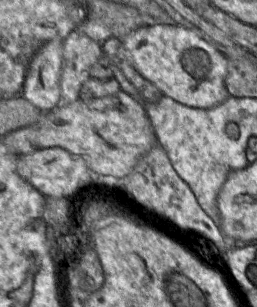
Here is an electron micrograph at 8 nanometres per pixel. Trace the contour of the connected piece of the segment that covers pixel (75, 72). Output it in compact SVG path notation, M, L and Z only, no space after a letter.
M80 31L71 32L63 41L60 90L62 103L79 99L80 89L90 78L90 69L103 55L102 45Z

